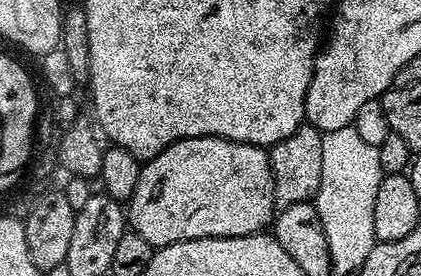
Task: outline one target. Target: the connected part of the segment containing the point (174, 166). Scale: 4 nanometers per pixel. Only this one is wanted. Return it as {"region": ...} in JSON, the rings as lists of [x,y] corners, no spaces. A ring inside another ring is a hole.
{"region":[[[201,135],[191,139],[181,139],[165,147],[156,157],[145,160],[142,163],[140,181],[136,181],[136,193],[132,193],[132,197],[128,201],[129,230],[135,231],[140,237],[144,237],[144,241],[151,243],[155,249],[178,243],[182,239],[223,239],[224,237],[256,235],[265,232],[273,224],[275,214],[274,170],[270,168],[270,157],[267,148],[248,145],[231,139],[221,139],[215,135]]]}

